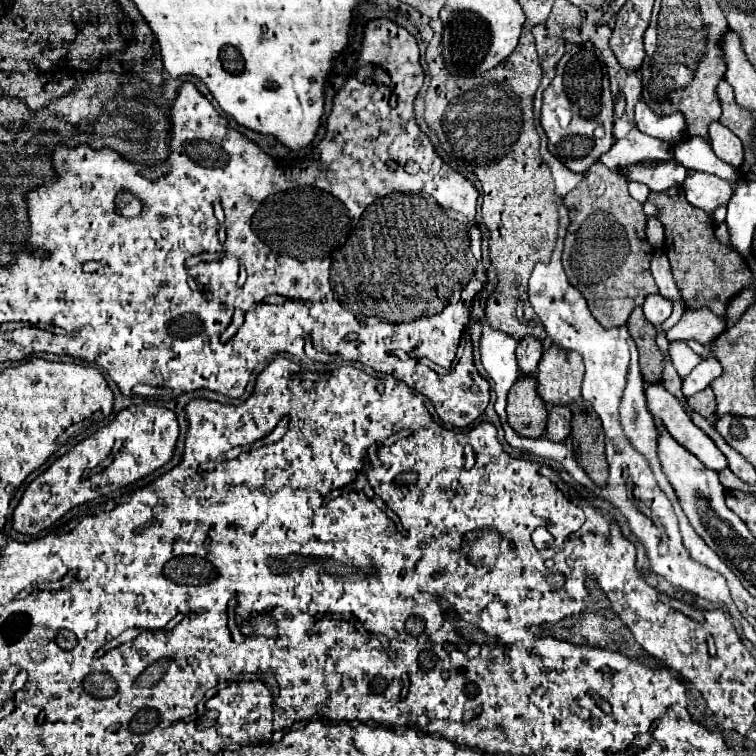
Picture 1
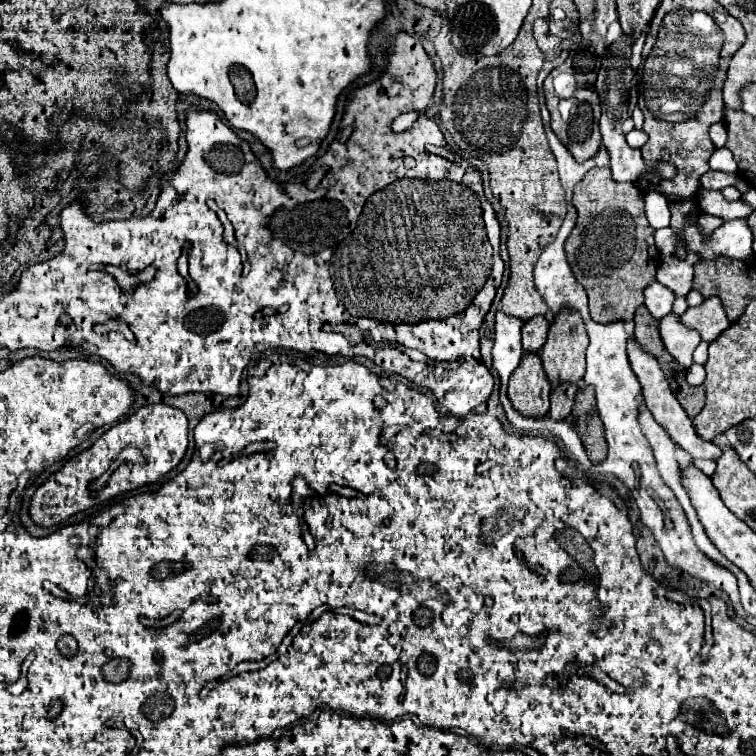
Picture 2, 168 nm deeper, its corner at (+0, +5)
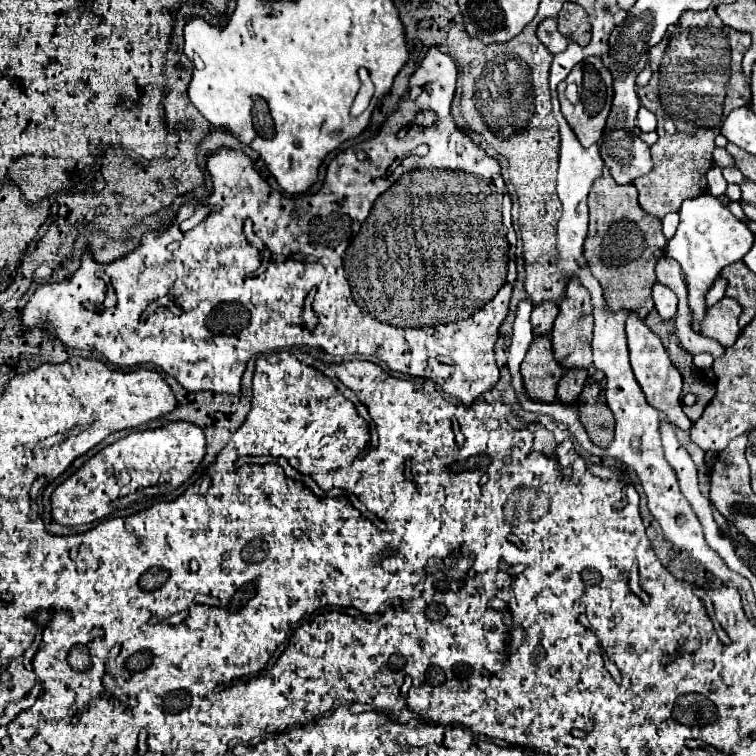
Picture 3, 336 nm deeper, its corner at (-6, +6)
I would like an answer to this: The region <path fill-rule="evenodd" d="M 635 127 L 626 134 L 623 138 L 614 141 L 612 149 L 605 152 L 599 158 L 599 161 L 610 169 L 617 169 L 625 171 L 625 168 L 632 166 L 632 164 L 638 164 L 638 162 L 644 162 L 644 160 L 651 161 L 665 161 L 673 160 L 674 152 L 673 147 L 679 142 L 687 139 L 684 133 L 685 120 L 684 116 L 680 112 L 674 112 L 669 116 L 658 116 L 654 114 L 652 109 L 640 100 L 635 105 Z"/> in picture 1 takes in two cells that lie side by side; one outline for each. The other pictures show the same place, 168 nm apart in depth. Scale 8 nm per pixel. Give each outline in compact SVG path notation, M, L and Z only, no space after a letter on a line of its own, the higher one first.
M640 100L635 105L635 127L644 134L659 138L670 145L677 145L687 139L684 133L685 120L680 112L674 112L669 116L658 116L652 109Z
M633 127L626 136L614 141L612 149L605 152L599 161L610 169L625 171L625 168L644 162L673 160L673 145L653 138Z

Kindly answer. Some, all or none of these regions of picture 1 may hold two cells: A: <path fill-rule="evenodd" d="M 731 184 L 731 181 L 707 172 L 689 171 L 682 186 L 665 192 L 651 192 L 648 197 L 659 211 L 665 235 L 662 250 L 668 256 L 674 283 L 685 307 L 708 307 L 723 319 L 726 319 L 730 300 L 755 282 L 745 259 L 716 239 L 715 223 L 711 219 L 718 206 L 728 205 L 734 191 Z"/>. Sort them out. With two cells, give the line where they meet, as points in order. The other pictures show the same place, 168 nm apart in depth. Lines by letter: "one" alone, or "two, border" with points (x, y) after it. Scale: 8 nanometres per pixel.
A: two, border (682, 186), (684, 196), (710, 217)

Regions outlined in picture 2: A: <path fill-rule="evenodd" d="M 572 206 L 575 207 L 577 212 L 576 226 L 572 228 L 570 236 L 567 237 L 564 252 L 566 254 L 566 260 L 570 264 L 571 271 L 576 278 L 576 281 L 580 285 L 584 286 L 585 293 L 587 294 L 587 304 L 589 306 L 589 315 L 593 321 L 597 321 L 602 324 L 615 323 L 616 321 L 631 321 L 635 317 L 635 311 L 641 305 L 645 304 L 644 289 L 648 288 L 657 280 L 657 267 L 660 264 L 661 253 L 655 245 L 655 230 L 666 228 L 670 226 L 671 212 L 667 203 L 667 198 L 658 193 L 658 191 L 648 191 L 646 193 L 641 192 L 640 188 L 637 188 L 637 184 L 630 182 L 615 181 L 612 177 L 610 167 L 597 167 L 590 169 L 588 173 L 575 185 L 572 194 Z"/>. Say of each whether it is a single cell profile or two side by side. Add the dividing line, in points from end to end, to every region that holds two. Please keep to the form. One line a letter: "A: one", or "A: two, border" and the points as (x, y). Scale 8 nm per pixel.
A: two, border (643, 193), (644, 214), (654, 230)

